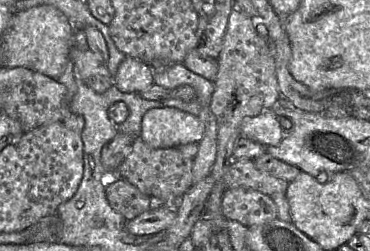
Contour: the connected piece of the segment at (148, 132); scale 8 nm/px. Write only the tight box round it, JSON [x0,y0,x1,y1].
[140,107,204,148]

